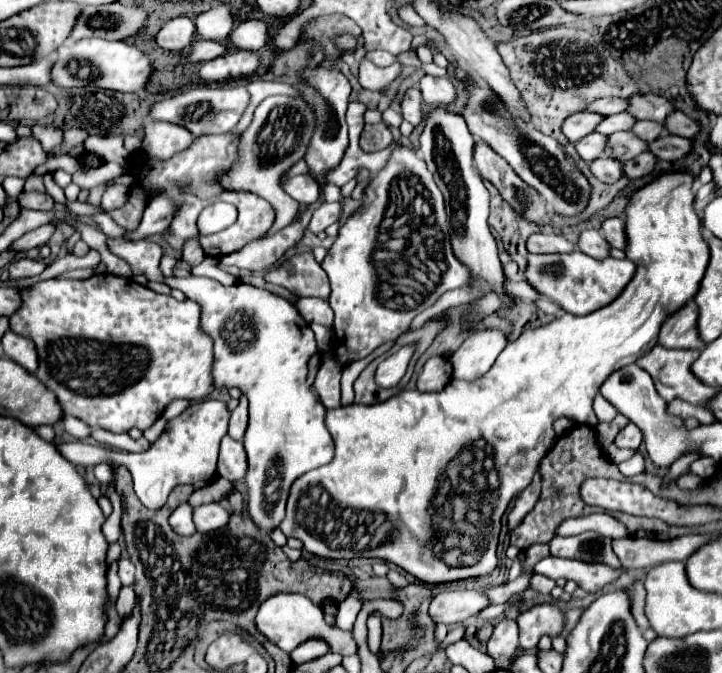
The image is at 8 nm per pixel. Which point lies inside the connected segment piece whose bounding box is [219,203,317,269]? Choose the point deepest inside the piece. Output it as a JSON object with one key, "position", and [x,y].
{"position":[260,254]}

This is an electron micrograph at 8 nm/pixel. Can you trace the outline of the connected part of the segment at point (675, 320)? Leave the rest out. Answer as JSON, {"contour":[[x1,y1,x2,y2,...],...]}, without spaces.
{"contour":[[687,301,681,309,671,313,659,331,659,345,667,349,687,349,687,347,699,347,703,349,703,341,697,333,697,305,695,301]]}

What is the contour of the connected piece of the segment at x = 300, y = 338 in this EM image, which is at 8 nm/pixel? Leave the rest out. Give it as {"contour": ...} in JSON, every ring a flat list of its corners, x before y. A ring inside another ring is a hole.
{"contour":[[207,277,167,279,167,285,181,289,187,299,201,305,201,329,213,339,213,385,217,389,237,387,249,399,249,425,244,435,249,461,245,477,249,487,247,509,259,529,269,533,285,517,285,503,293,481,329,463,333,457,333,441,325,427,325,407,311,391,321,365,315,335,297,307,269,289,251,283,225,287],[235,313,247,315,255,329,255,341,249,341,245,349,231,349,223,339,225,321],[275,461,281,461,281,477,269,477]]}

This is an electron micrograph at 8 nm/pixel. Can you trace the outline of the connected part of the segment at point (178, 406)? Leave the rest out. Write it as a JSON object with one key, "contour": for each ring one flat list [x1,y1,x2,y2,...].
{"contour":[[173,399,173,401,165,407,163,417,165,417,167,421,171,421,171,419,175,419,177,415,181,415,189,405,191,405,191,401,189,401,189,399]]}

